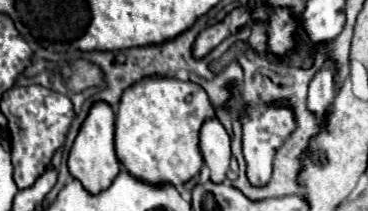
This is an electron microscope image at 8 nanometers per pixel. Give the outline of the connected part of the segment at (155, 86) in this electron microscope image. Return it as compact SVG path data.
M155 78L133 84L127 92L123 92L115 116L117 158L131 176L147 184L187 184L203 166L199 152L199 128L213 116L215 108L211 106L207 94L193 82Z

